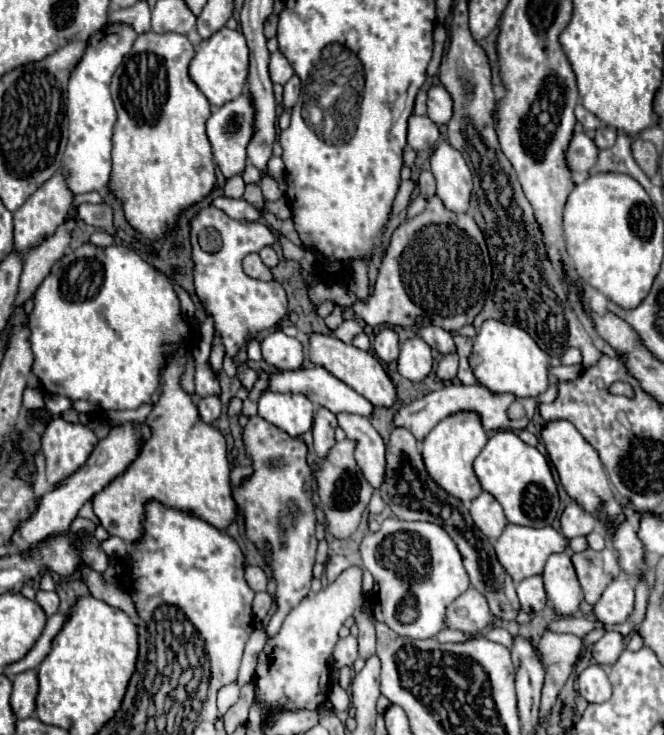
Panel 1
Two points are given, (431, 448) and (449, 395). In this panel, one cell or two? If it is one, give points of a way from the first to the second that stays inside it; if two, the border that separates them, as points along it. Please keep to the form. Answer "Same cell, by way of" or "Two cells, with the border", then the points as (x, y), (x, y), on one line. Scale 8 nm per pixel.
Two cells, with the border (420, 444), (436, 424), (442, 422), (444, 418), (452, 416), (452, 414), (458, 414), (458, 412), (475, 412), (480, 417), (482, 426), (489, 433)

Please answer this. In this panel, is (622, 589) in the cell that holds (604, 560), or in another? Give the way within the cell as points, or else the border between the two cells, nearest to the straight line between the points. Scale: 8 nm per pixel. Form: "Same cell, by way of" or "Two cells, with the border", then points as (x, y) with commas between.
Two cells, with the border (591, 608), (593, 608), (596, 605), (596, 602), (600, 600), (602, 594), (604, 593), (604, 590), (606, 590), (606, 588), (617, 577), (622, 575)

